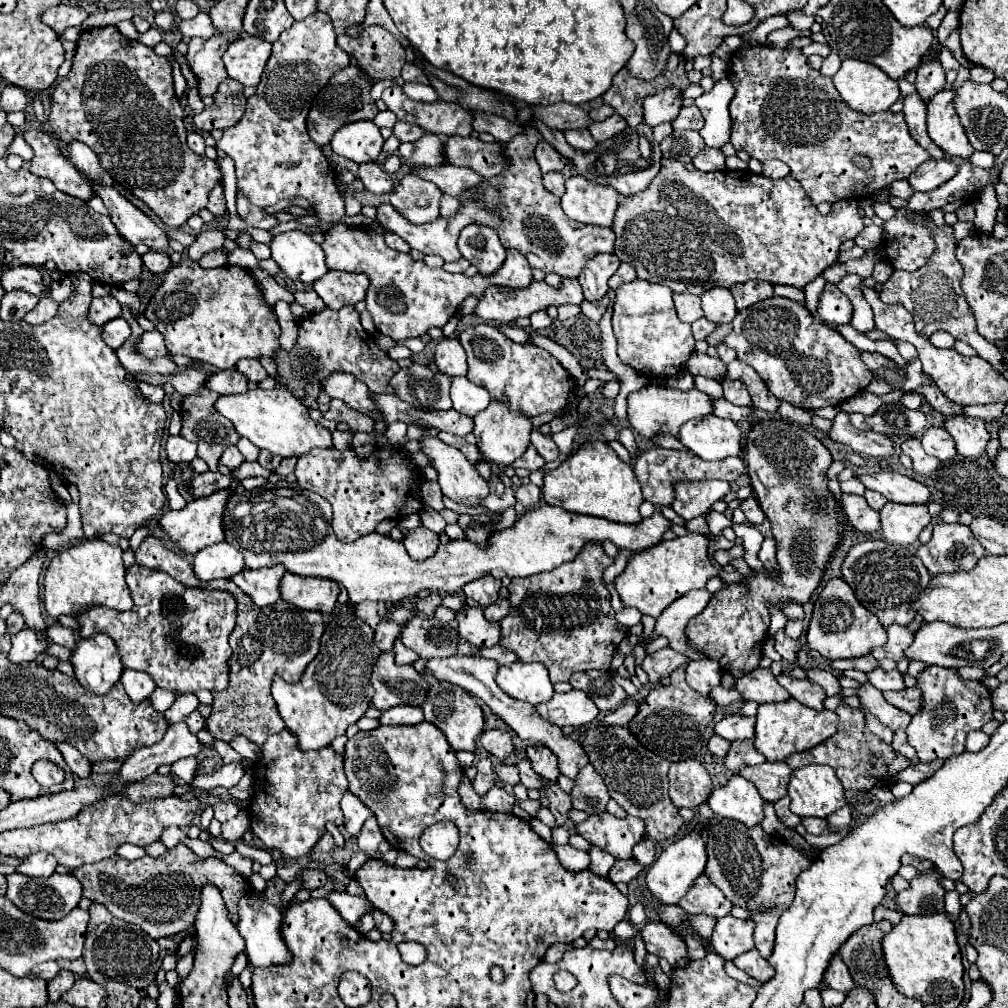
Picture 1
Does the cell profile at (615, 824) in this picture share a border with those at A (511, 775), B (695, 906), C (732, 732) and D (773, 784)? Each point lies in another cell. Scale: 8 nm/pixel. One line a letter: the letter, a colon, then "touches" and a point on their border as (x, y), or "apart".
A: apart
B: apart
C: apart
D: apart

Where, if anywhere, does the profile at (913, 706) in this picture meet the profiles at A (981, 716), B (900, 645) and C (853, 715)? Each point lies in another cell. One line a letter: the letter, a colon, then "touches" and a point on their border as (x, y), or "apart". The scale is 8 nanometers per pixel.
A: touches (922, 700)
B: apart
C: apart

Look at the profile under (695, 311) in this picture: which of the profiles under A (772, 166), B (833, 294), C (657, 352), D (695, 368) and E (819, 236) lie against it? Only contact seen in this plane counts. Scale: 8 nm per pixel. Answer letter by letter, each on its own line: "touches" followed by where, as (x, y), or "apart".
A: apart
B: apart
C: touches (677, 312)
D: apart
E: touches (683, 292)

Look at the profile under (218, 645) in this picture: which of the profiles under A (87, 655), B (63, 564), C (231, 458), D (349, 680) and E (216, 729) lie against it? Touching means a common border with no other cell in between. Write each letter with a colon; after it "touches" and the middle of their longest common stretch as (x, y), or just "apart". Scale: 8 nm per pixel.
A: touches (112, 640)
B: touches (112, 607)
C: apart
D: apart
E: touches (229, 634)

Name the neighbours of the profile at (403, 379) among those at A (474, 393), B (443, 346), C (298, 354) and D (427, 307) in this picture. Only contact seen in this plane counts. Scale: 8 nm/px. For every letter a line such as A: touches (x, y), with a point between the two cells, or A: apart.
A: touches (448, 392)
B: touches (445, 373)
C: touches (391, 378)
D: apart

